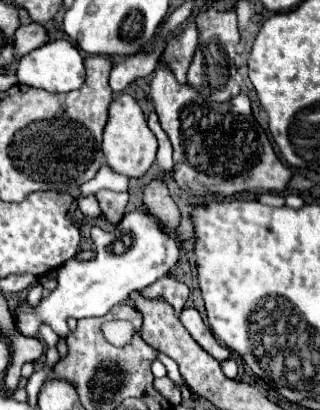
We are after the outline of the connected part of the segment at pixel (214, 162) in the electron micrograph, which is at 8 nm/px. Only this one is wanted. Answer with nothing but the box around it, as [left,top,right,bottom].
[150,24,292,196]

